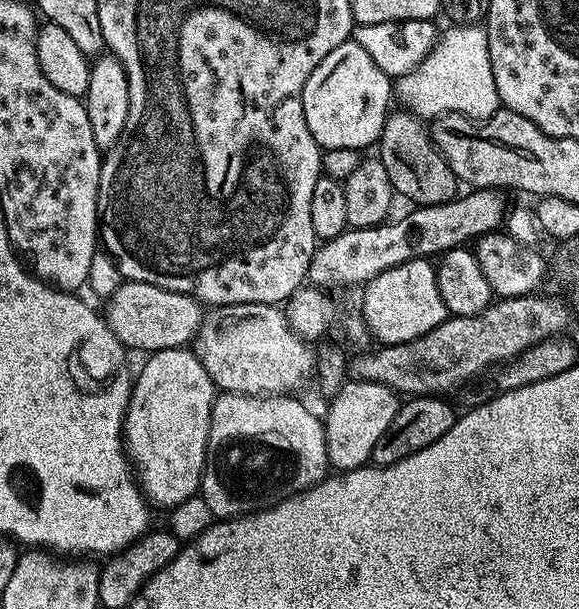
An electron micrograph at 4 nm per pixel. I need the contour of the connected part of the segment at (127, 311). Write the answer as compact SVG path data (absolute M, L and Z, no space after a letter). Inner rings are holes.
M123 280L105 302L104 322L127 350L180 349L193 338L204 309L193 297L173 293L152 283Z

